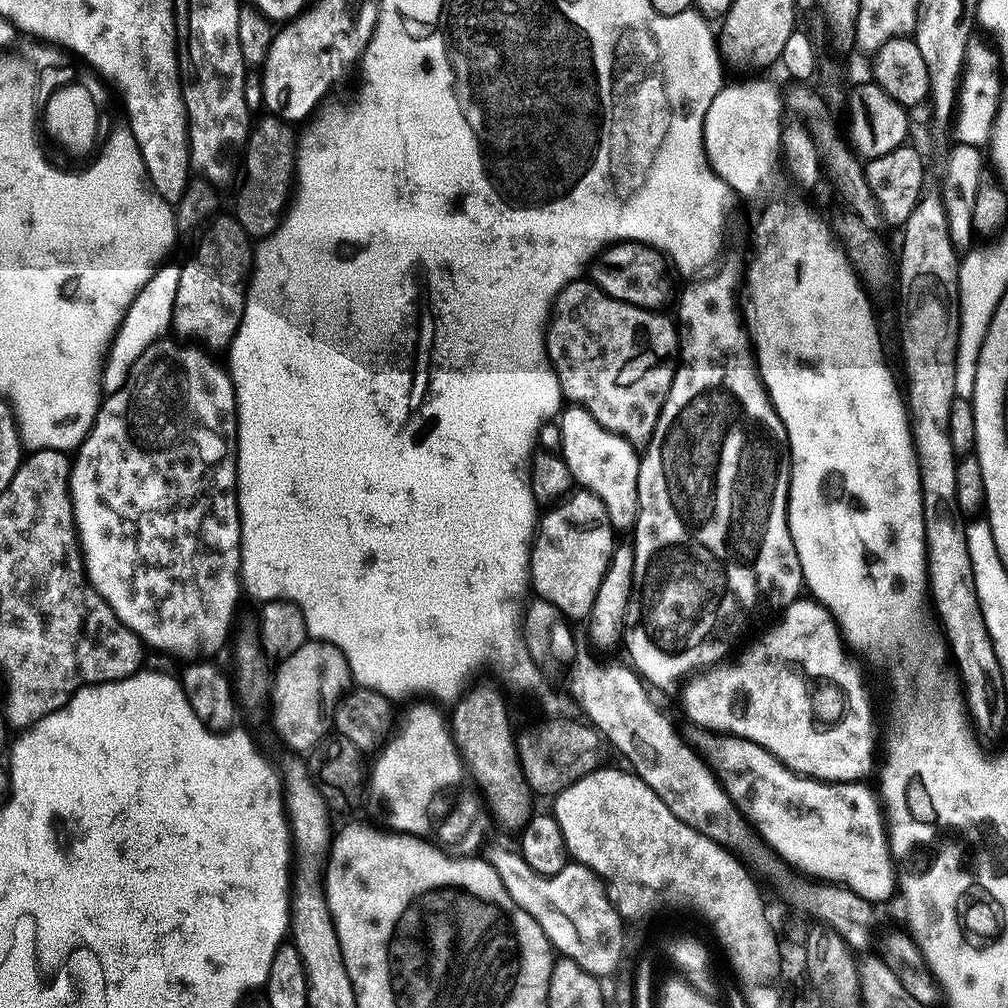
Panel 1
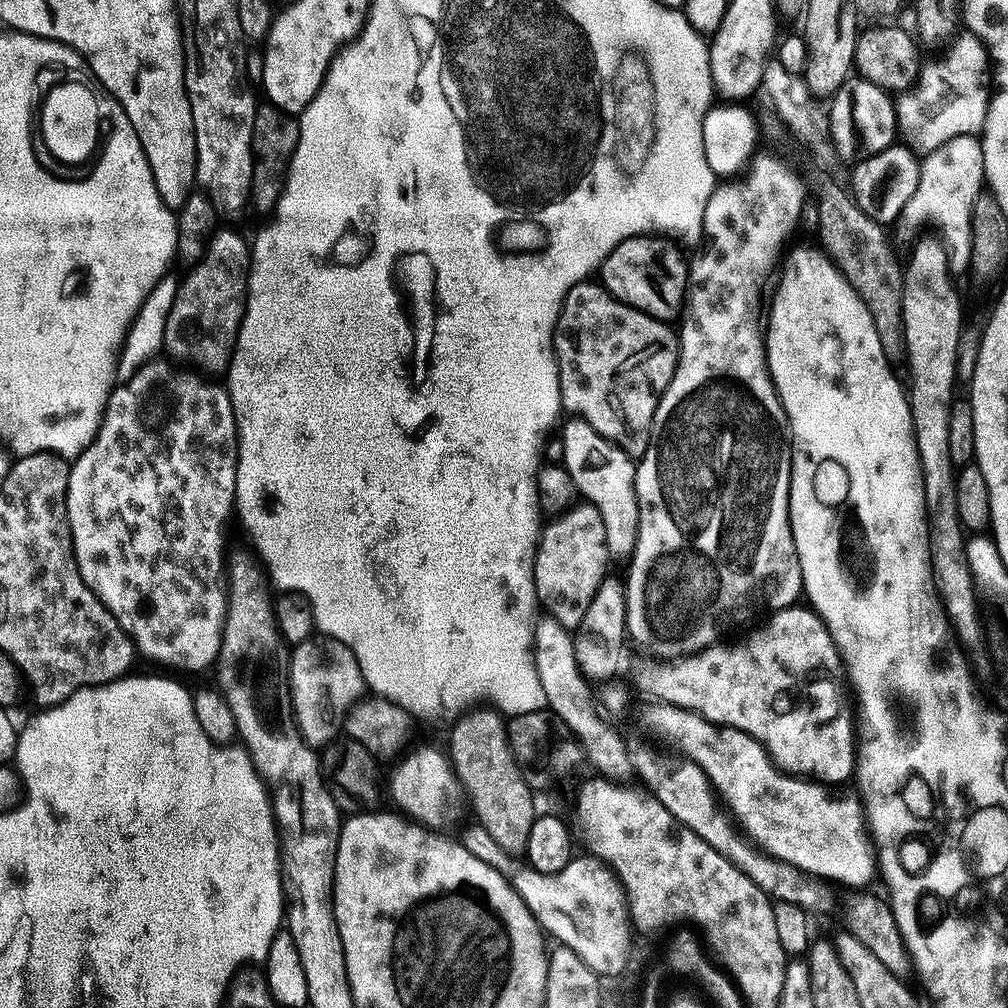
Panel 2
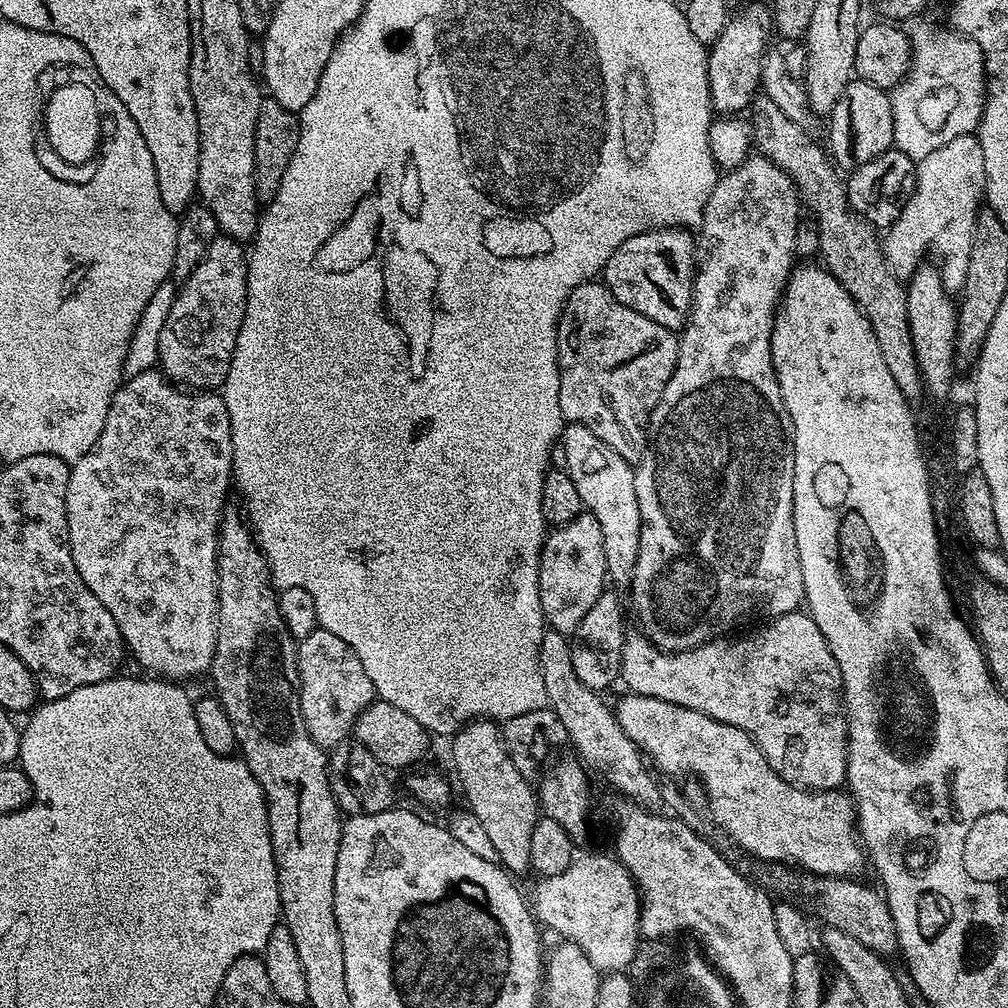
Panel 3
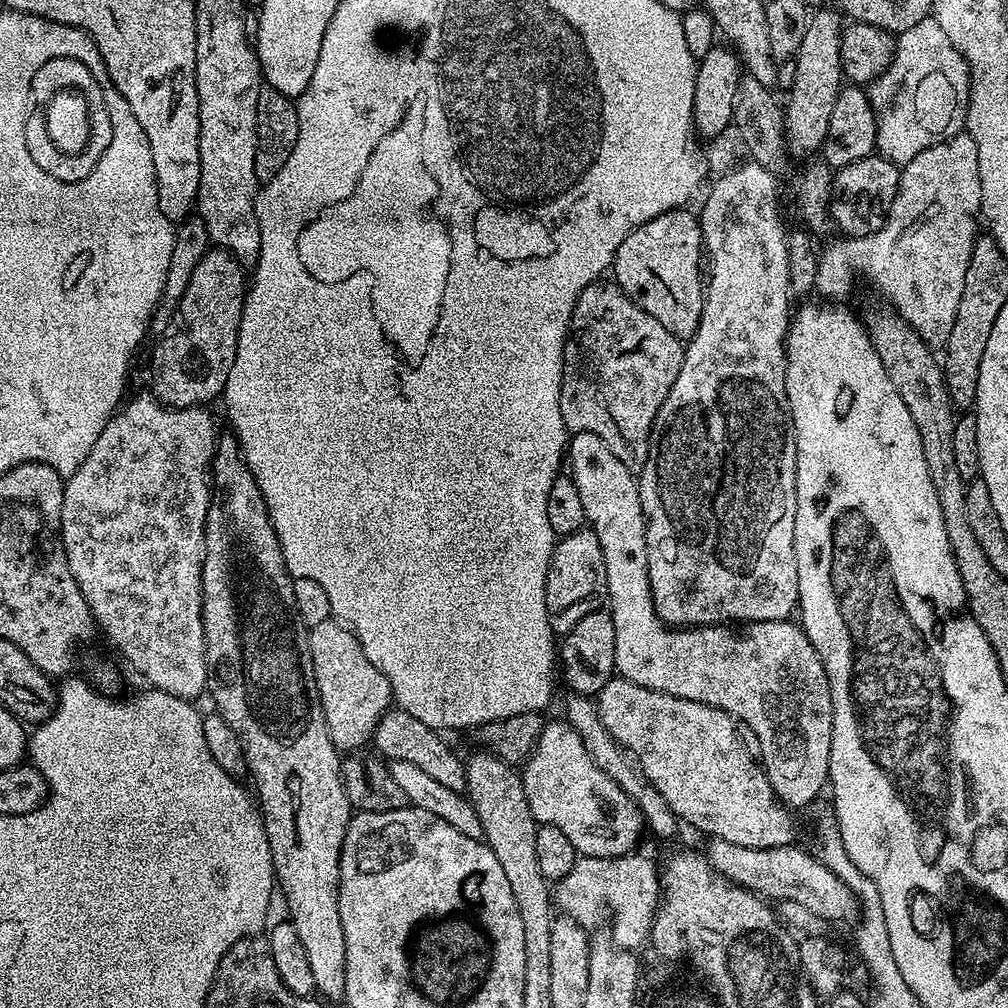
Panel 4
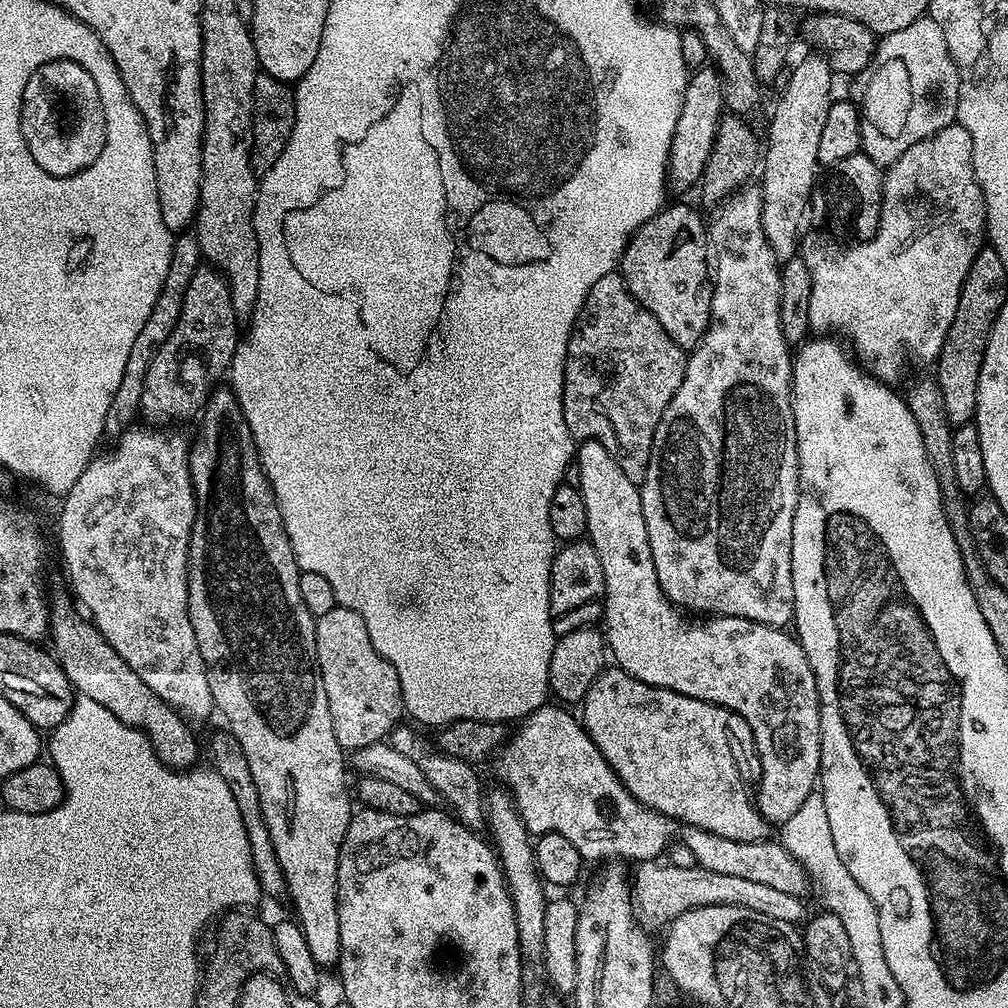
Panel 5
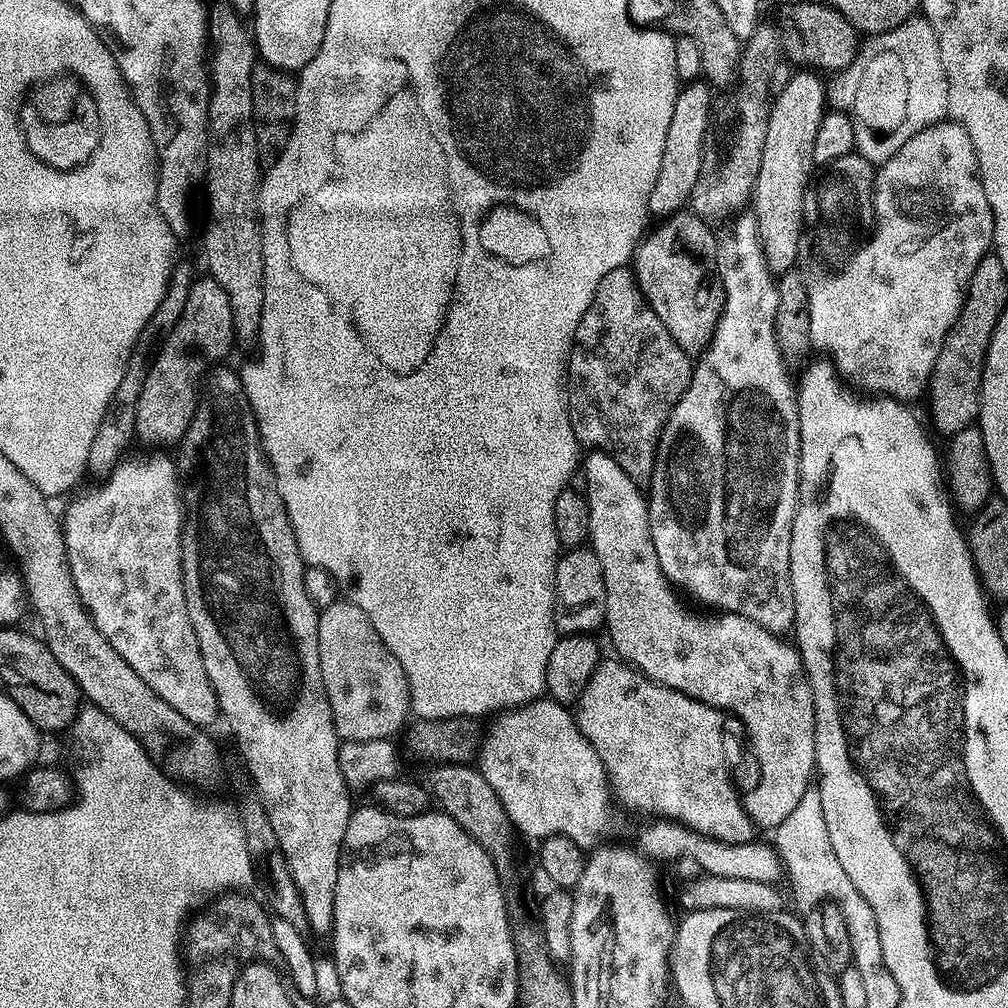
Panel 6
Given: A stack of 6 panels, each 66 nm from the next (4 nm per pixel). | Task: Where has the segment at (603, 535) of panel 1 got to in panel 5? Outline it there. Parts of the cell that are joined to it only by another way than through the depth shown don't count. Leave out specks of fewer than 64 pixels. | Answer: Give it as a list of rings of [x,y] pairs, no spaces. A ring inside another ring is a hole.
[[[587,539],[565,543],[552,559],[550,574],[550,618],[552,630],[557,634],[573,632],[595,625],[604,614],[606,578],[602,574],[602,562]]]

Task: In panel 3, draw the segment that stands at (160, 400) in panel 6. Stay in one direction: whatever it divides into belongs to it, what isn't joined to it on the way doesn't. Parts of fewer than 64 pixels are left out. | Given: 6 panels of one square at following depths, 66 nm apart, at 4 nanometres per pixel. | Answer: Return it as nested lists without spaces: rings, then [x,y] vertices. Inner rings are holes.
[[[218,234],[190,278],[179,285],[158,342],[159,367],[173,384],[188,390],[223,389],[246,314],[248,258],[241,241]]]

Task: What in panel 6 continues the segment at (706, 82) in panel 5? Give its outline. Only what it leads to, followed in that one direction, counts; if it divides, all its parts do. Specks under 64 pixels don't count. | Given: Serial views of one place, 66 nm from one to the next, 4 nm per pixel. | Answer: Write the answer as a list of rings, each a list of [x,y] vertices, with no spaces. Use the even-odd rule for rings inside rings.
[[[692,82],[687,86],[681,87],[676,93],[674,114],[670,114],[670,130],[666,130],[666,146],[662,149],[662,164],[658,166],[658,176],[654,182],[654,190],[650,190],[650,198],[648,199],[648,210],[653,217],[667,218],[673,212],[681,211],[692,199],[694,182],[698,182],[700,177],[704,133],[708,129],[708,121],[710,119],[708,103],[711,102],[712,96],[708,91],[710,91],[710,88],[707,83]]]

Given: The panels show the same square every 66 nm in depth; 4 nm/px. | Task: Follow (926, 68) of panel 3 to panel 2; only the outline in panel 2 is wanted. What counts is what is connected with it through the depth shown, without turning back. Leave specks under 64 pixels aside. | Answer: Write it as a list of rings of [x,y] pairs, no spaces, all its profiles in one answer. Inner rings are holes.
[[[961,31],[951,43],[952,57],[948,60],[948,69],[944,80],[948,83],[948,97],[941,102],[940,108],[928,108],[924,112],[924,96],[917,90],[901,95],[895,101],[896,118],[903,139],[917,153],[927,154],[955,136],[976,136],[983,129],[988,113],[990,99],[990,57],[988,49],[972,32]]]

